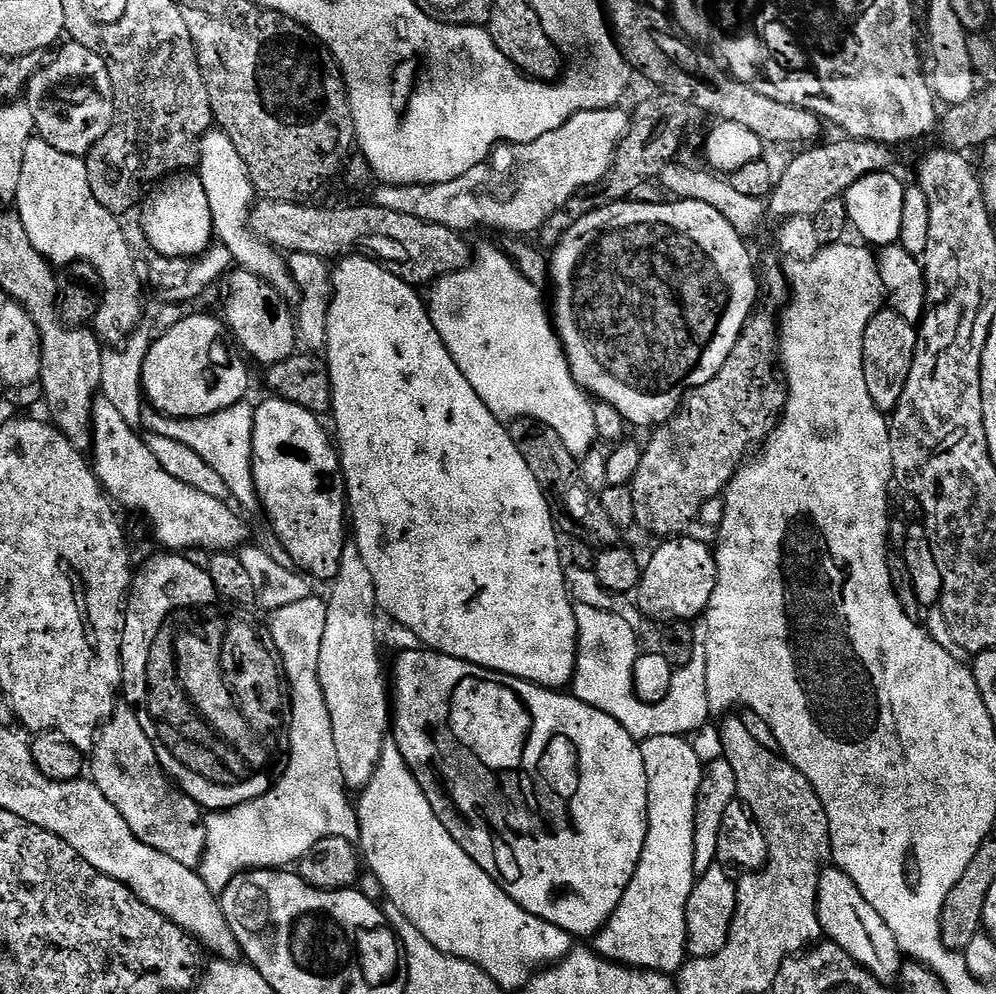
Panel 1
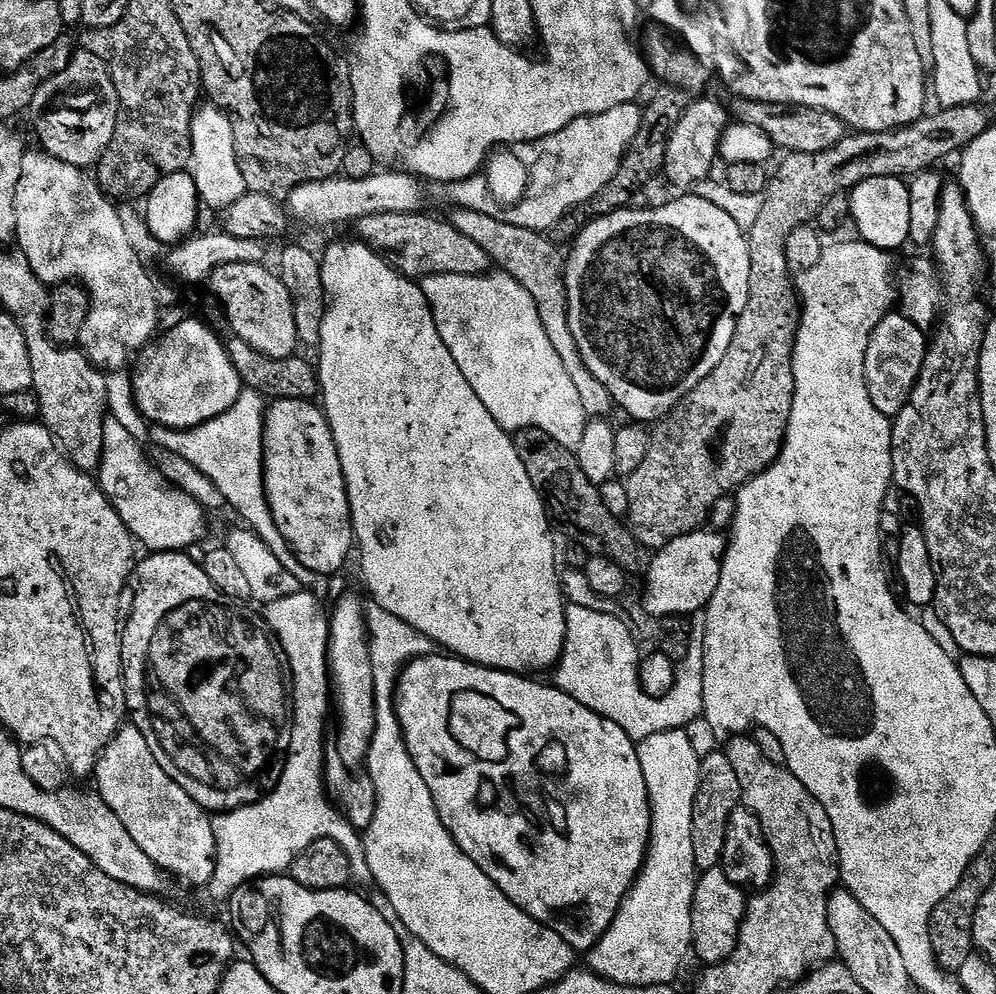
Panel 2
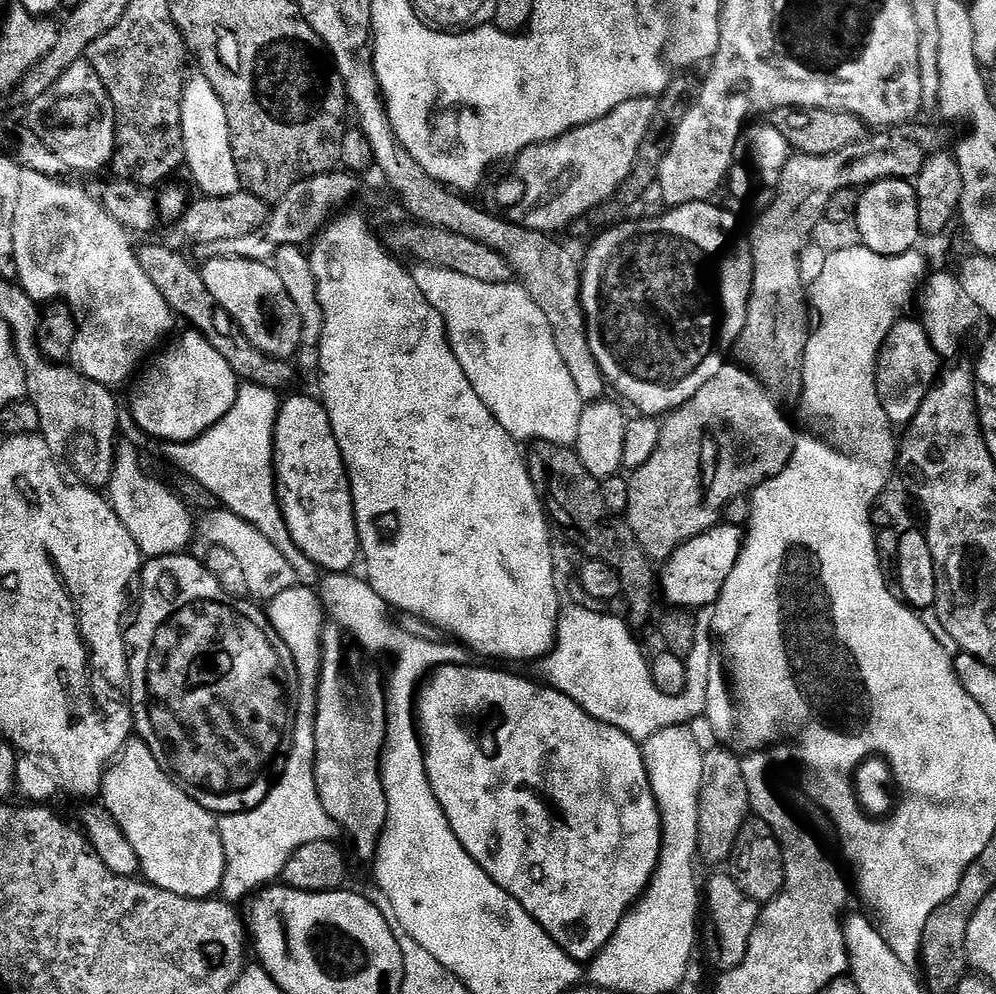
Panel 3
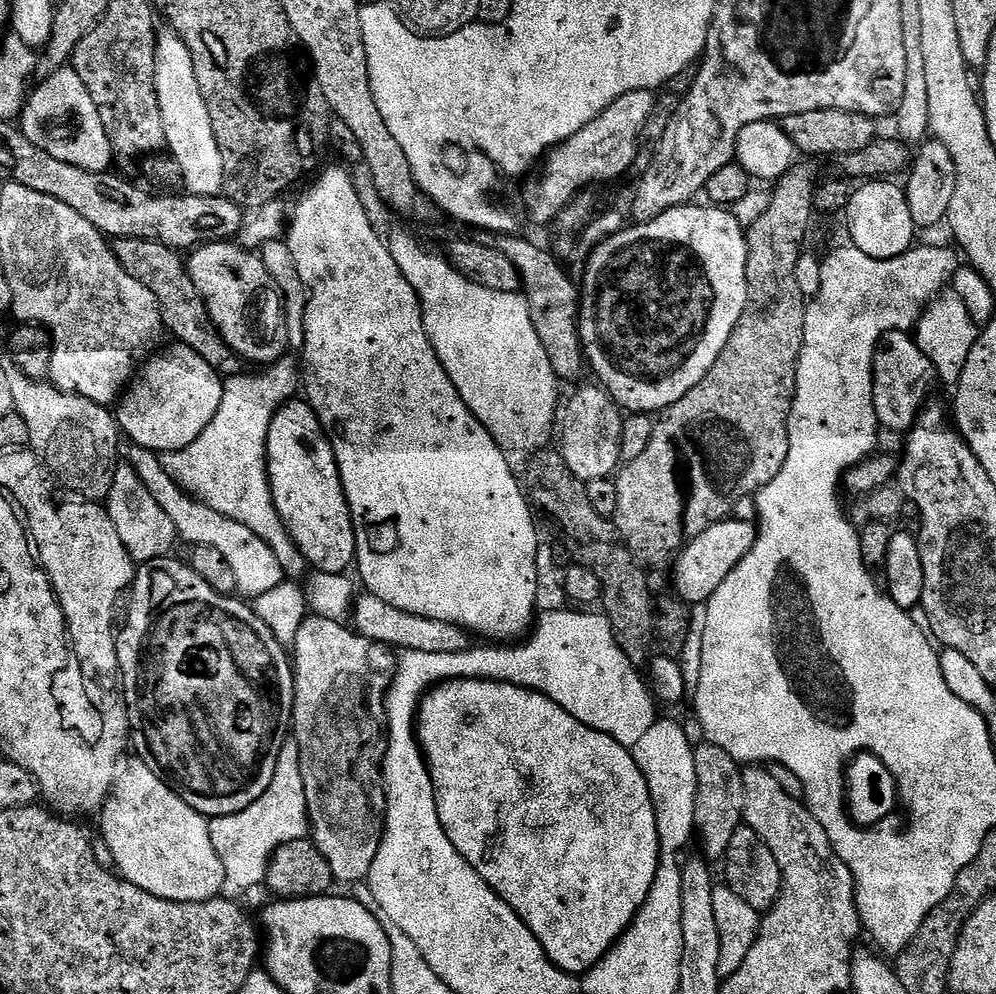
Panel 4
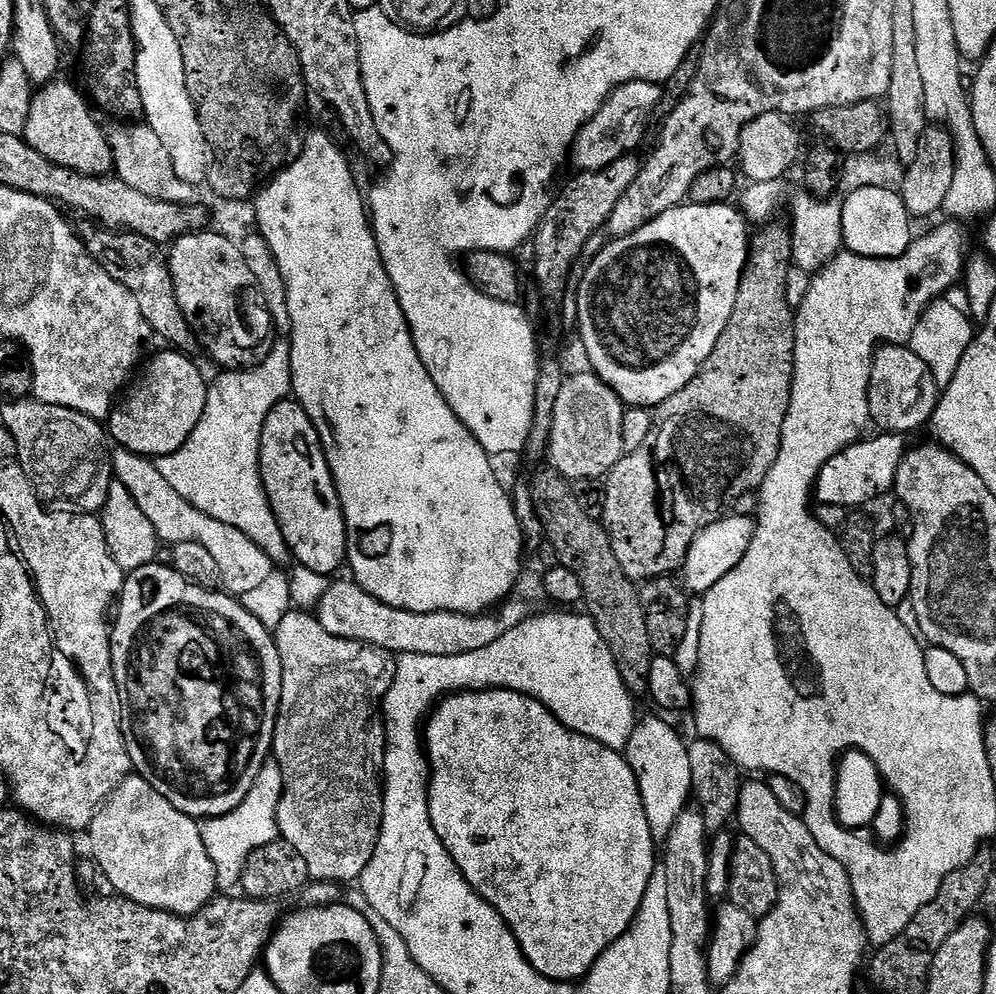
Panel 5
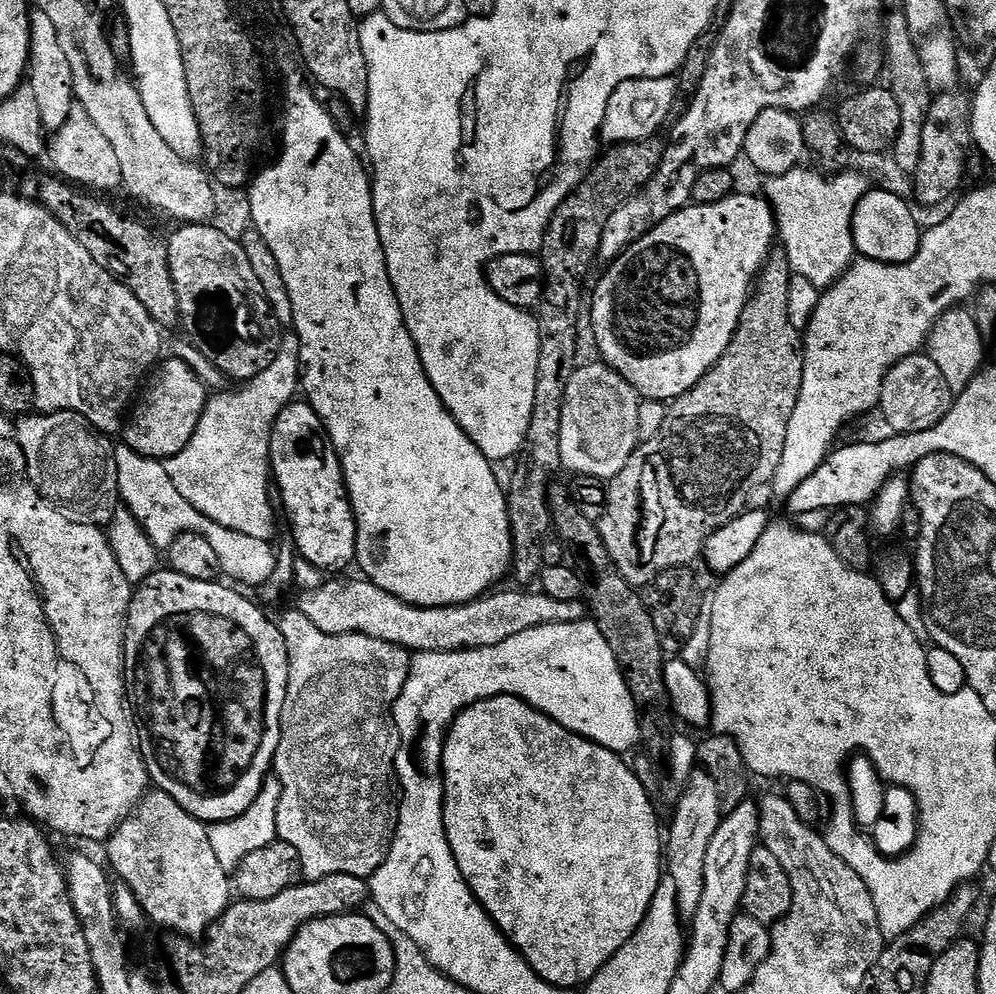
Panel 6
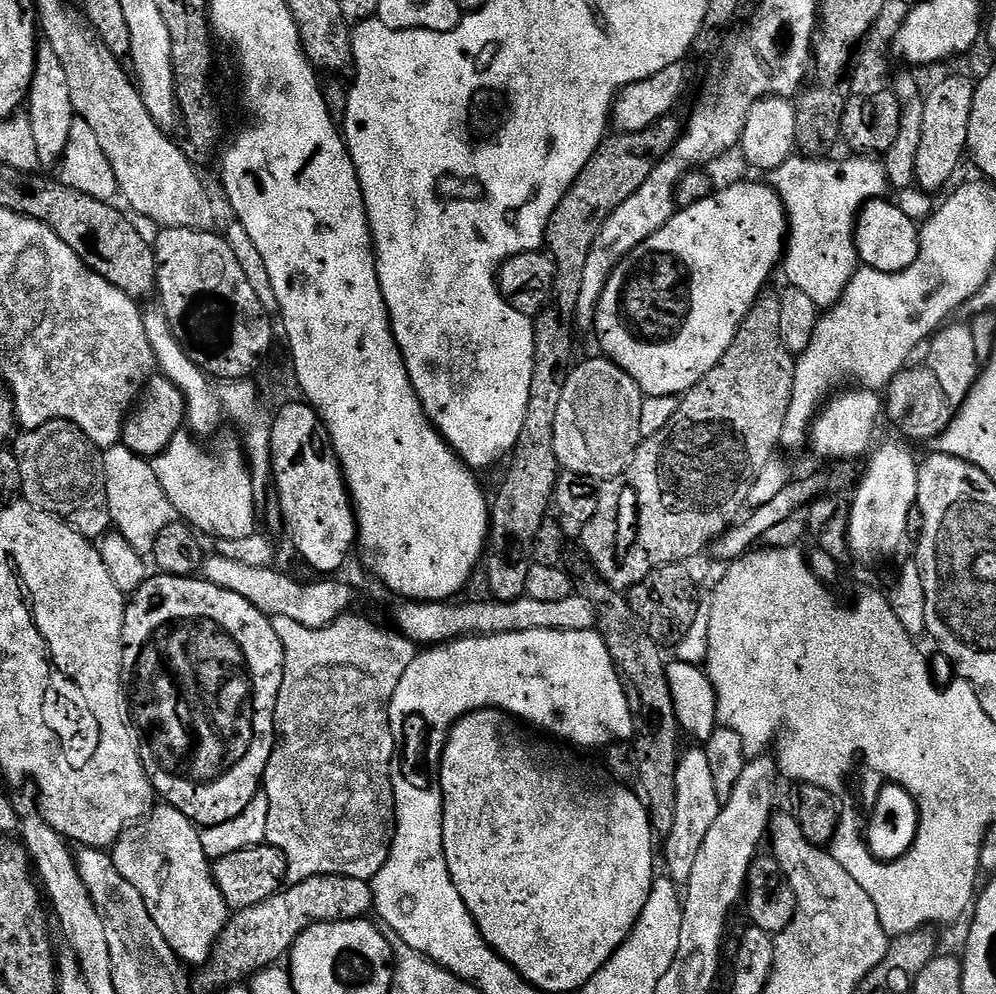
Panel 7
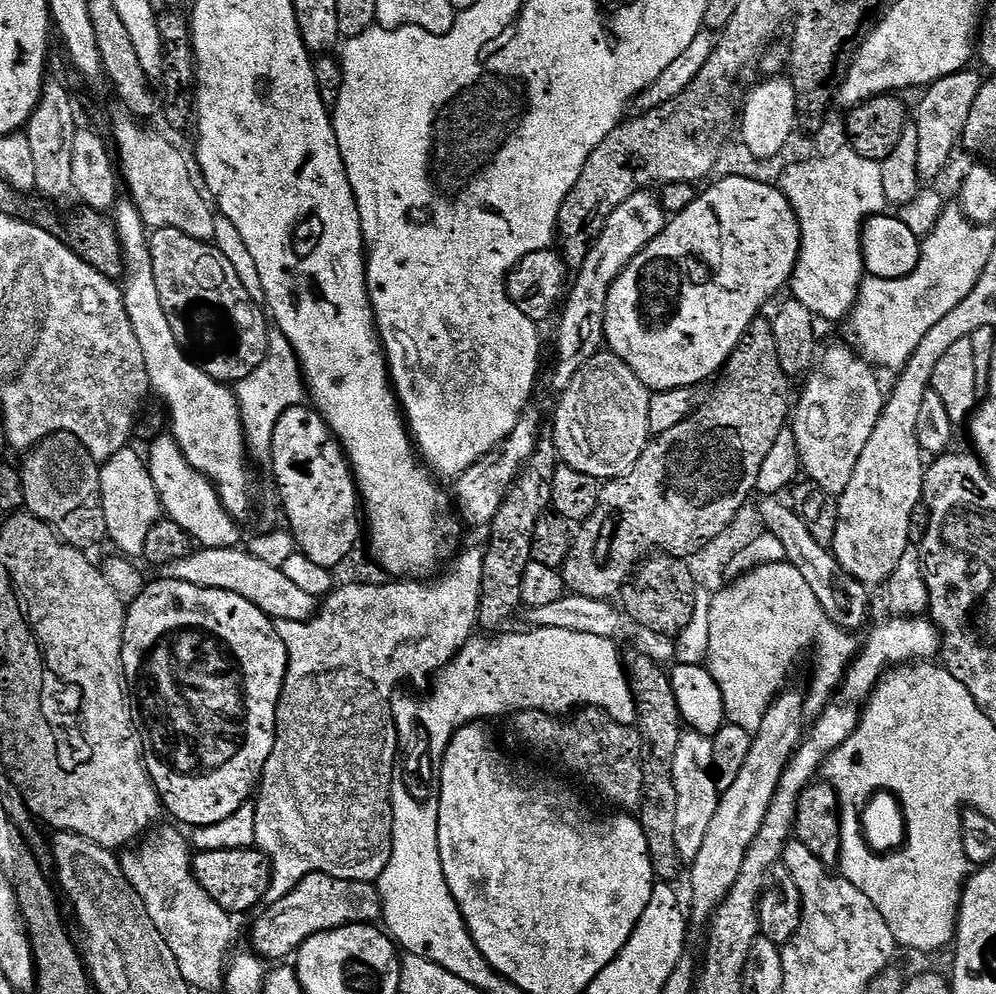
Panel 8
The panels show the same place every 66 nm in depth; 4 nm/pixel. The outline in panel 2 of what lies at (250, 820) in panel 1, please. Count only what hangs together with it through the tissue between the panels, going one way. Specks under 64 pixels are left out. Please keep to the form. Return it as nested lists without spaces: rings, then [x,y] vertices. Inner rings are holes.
[[[301,590],[270,602],[262,615],[273,632],[280,632],[281,645],[288,649],[292,668],[295,668],[296,734],[290,738],[292,753],[289,756],[287,753],[286,763],[275,781],[276,789],[274,784],[271,791],[256,803],[225,811],[213,819],[216,869],[206,892],[221,904],[231,899],[235,888],[241,888],[257,876],[283,873],[306,846],[319,840],[337,840],[352,864],[353,873],[360,874],[367,869],[361,833],[337,811],[325,789],[324,715],[328,712],[328,704],[330,708],[329,613],[326,608],[324,612],[314,593]]]

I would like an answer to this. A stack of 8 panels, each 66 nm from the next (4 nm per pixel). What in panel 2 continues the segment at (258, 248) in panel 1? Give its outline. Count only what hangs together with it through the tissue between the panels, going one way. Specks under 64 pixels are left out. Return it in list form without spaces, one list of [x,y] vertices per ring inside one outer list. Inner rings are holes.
[[[213,104],[193,113],[190,170],[195,178],[201,201],[208,207],[226,210],[234,201],[247,195],[245,176],[236,158],[233,124],[227,115]]]

